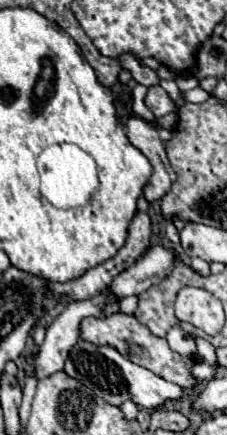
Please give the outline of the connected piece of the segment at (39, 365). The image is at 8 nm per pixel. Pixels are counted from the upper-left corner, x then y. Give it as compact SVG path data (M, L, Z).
M102 290L102 292L96 294L92 300L70 302L70 304L64 308L64 312L52 322L52 326L46 330L46 340L44 340L44 344L36 350L36 356L34 356L34 372L36 372L36 378L38 378L38 380L48 378L48 376L52 376L52 374L56 374L56 372L60 372L60 370L64 368L64 362L66 362L66 358L68 358L70 348L72 348L72 346L78 342L78 338L80 338L78 324L80 324L82 318L86 318L86 316L98 316L98 318L102 318L102 316L110 316L110 314L114 314L114 312L120 312L120 302L114 300L114 302L108 304L106 294L108 294L108 290Z

